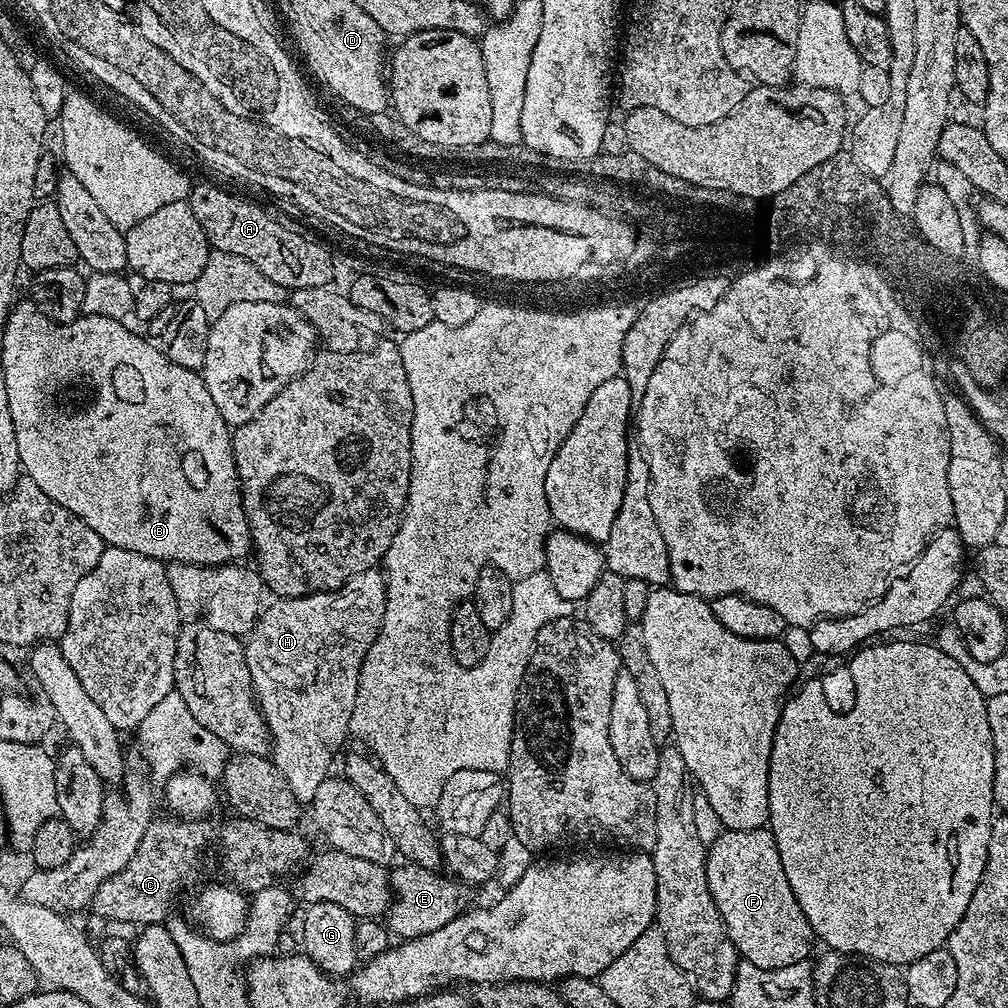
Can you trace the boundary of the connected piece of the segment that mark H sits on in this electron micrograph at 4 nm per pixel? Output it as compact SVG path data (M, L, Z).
M373 570L365 572L352 583L344 585L337 592L319 592L314 596L299 596L293 600L287 598L277 599L276 604L272 604L263 609L260 613L260 619L256 621L255 628L248 633L244 646L246 654L246 666L250 666L252 675L252 688L256 692L256 702L260 713L264 715L264 721L268 723L268 731L272 733L272 747L270 749L270 758L278 766L278 770L290 782L290 790L294 790L294 798L302 802L311 802L318 794L318 786L322 786L324 780L329 779L332 768L332 759L336 756L336 751L344 744L344 739L349 739L350 718L354 714L354 702L358 698L358 686L360 685L360 671L364 665L366 654L370 646L378 638L380 628L384 625L384 615L386 614L386 598L388 597L388 586L386 576L383 571Z

